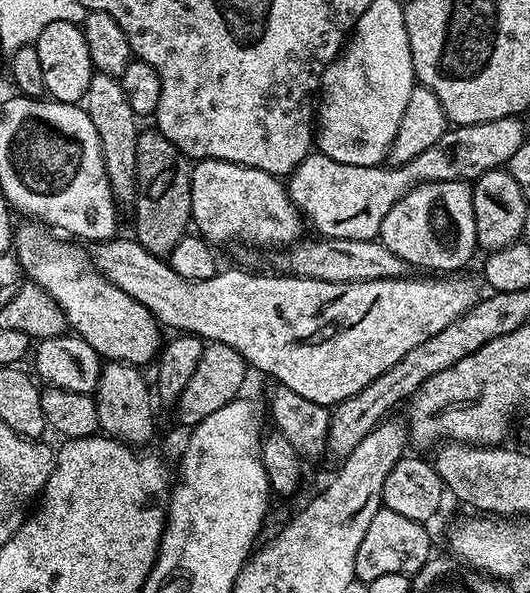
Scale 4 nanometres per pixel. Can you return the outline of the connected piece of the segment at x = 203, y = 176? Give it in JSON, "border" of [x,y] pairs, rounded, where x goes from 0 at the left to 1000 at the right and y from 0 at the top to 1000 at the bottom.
{"border":[[[375,270],[362,278],[357,305],[362,383],[404,413],[457,405],[485,418],[538,422],[570,403],[577,373],[525,298],[443,273]]]}

